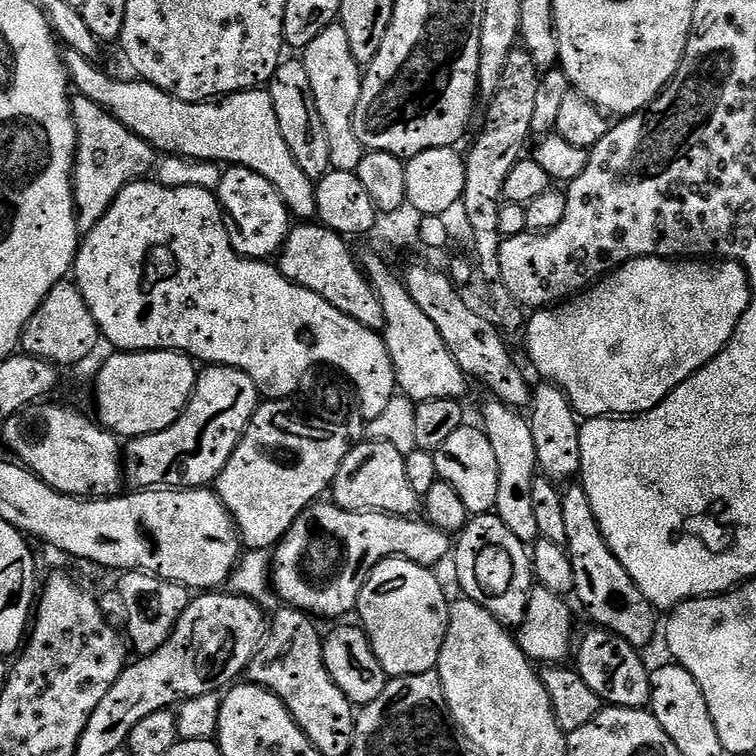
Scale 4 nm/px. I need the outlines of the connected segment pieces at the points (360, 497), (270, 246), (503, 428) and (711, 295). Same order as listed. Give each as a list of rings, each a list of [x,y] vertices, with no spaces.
[[[368,440],[364,444],[357,443],[346,454],[338,474],[332,479],[330,489],[331,499],[339,508],[351,508],[353,510],[379,510],[393,514],[412,514],[415,508],[419,509],[422,504],[422,497],[416,493],[410,482],[410,474],[406,470],[405,453],[400,452],[390,442],[381,440]]]
[[[228,166],[223,171],[224,177],[220,185],[215,185],[214,191],[228,221],[228,233],[234,250],[240,256],[261,262],[275,257],[284,247],[290,231],[290,213],[282,194],[262,174],[250,168]]]
[[[492,398],[489,401],[489,404],[484,408],[482,427],[485,434],[490,438],[490,444],[494,446],[494,456],[498,458],[498,498],[496,499],[494,512],[495,515],[502,518],[502,522],[506,522],[506,526],[510,526],[510,530],[514,530],[514,534],[521,542],[531,545],[541,539],[538,518],[535,517],[534,492],[538,479],[538,454],[534,444],[532,425],[525,417],[524,420],[520,417],[523,415],[517,409],[509,408],[501,400]]]
[[[639,256],[620,265],[614,272],[608,273],[591,288],[579,293],[575,298],[561,303],[559,306],[549,306],[533,311],[526,324],[526,341],[528,340],[528,356],[532,364],[541,372],[545,381],[551,382],[563,392],[568,393],[568,401],[573,410],[584,418],[597,416],[611,416],[613,418],[627,418],[641,416],[649,412],[666,399],[686,378],[693,376],[702,366],[709,364],[722,349],[728,347],[732,341],[734,330],[740,324],[740,319],[745,310],[753,307],[753,285],[748,281],[748,272],[742,264],[734,260],[723,262],[697,262],[692,258],[672,258],[663,256]]]

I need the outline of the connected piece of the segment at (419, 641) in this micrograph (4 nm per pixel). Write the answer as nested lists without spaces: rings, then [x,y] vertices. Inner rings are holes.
[[[387,556],[372,574],[362,594],[358,605],[359,623],[368,633],[368,640],[372,643],[376,657],[389,677],[413,676],[423,672],[431,672],[440,663],[440,651],[444,646],[444,639],[448,633],[450,619],[450,599],[440,585],[437,573],[431,568],[424,568],[420,564],[408,560],[405,556]]]

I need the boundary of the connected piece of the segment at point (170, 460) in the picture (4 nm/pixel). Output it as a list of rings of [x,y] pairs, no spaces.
[[[205,367],[196,377],[196,389],[184,413],[169,428],[127,441],[122,452],[127,483],[136,490],[191,490],[215,485],[261,403],[260,387],[250,374],[237,368]]]

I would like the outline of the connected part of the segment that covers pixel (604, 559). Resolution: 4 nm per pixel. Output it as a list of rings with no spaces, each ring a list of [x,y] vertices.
[[[584,487],[567,488],[562,492],[562,514],[565,515],[568,539],[566,551],[572,563],[576,596],[584,603],[595,627],[604,628],[618,638],[626,638],[626,642],[630,642],[635,648],[647,649],[647,644],[658,636],[658,609],[648,601],[646,594],[642,594],[634,578],[630,578],[626,566],[622,566],[622,562],[618,562],[618,558],[610,550],[598,526],[598,518],[594,518],[594,510]]]

